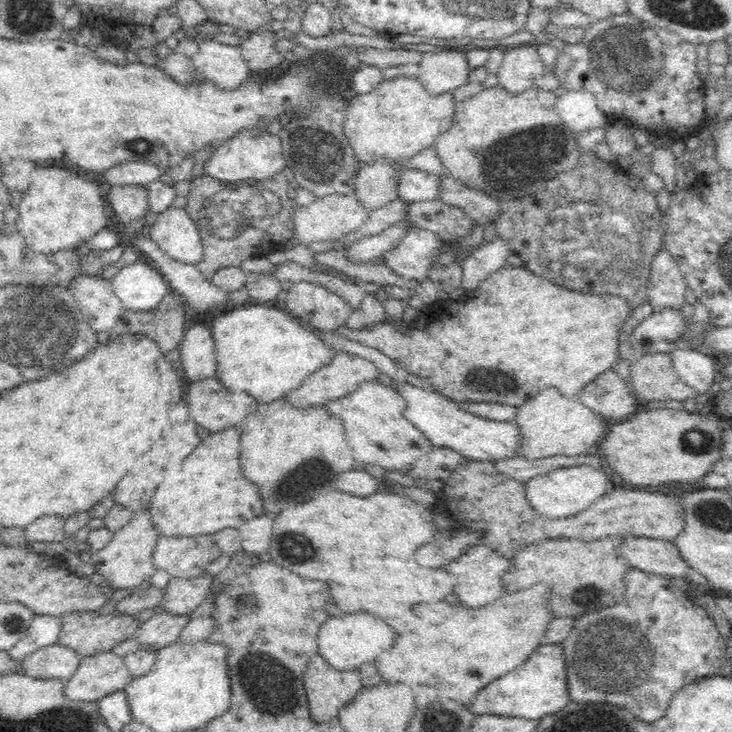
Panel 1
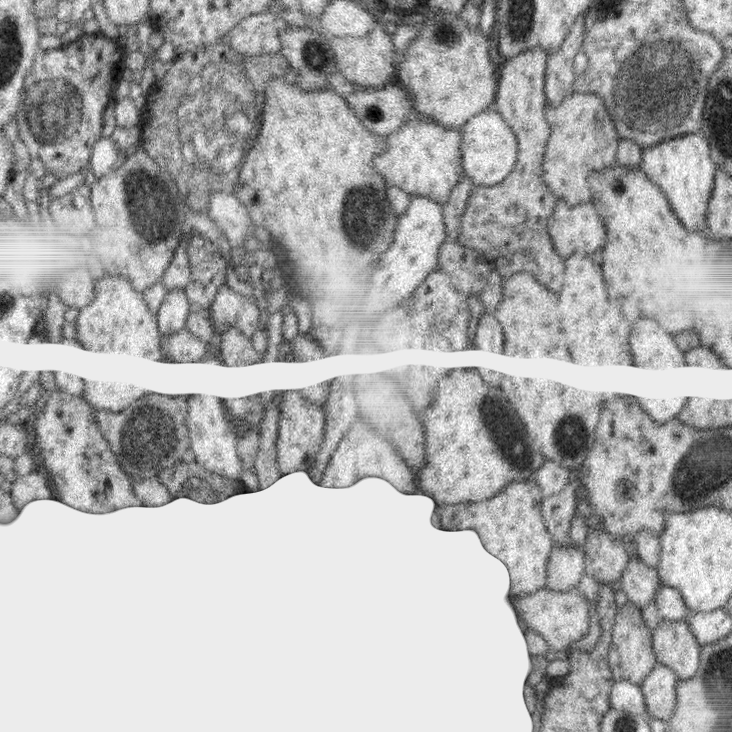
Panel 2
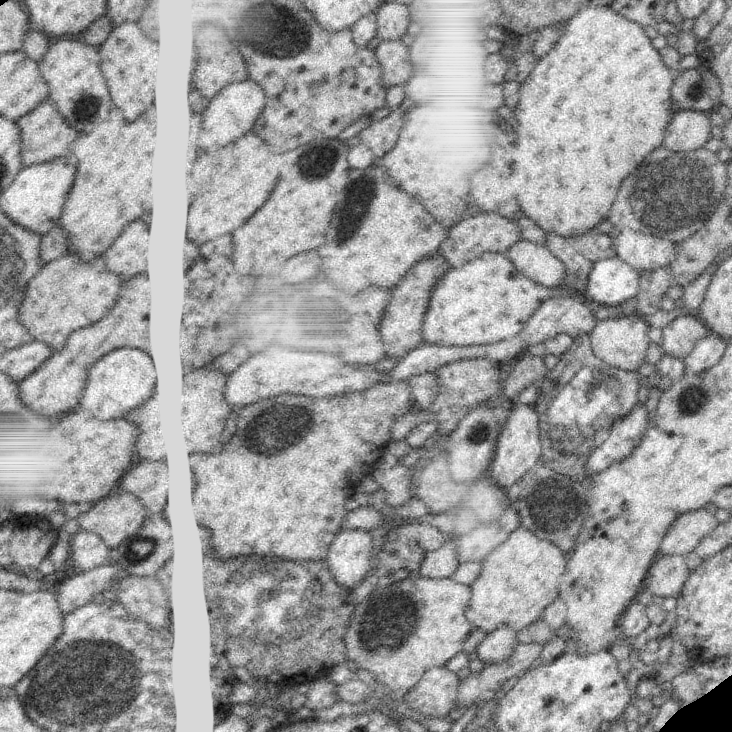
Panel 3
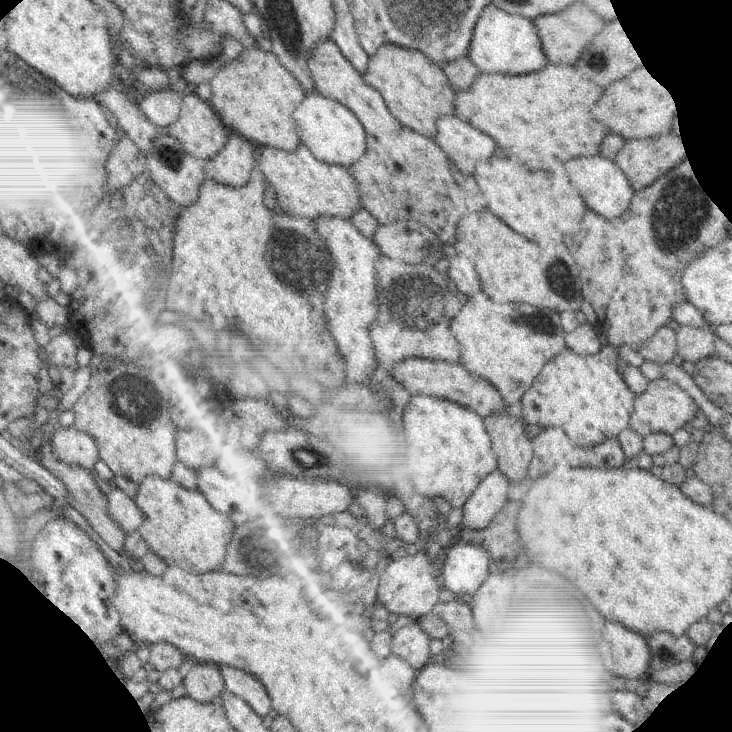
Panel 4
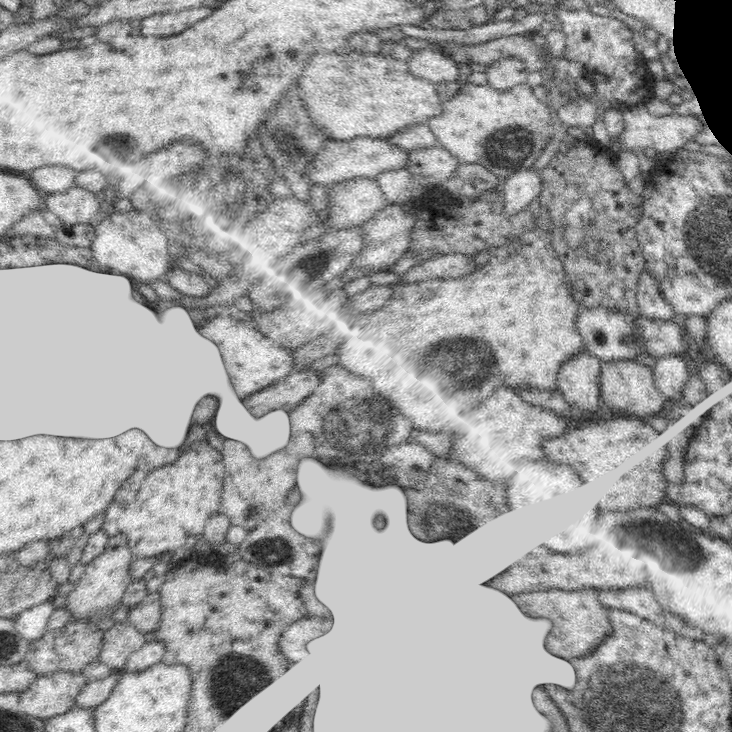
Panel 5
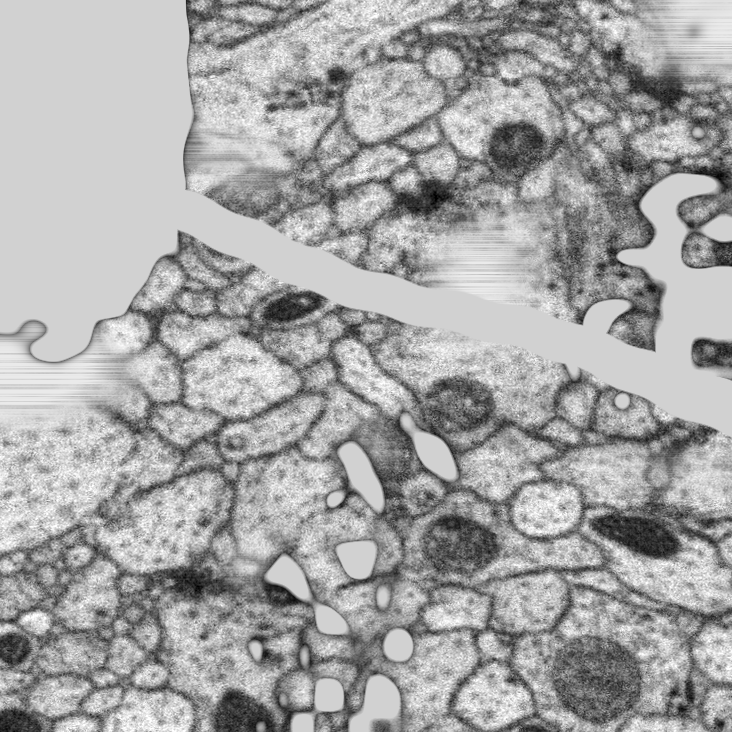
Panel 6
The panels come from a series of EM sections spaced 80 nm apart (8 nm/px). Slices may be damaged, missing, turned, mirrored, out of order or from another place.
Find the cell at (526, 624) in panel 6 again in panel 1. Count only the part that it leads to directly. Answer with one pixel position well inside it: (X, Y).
(588, 575)

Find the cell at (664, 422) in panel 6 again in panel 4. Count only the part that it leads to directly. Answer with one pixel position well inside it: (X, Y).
(160, 107)

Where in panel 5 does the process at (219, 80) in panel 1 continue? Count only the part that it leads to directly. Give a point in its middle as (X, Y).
(173, 24)

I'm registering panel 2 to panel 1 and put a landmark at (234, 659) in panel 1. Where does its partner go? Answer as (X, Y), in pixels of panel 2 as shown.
(678, 499)

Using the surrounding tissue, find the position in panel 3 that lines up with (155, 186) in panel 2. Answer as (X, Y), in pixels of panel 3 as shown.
(365, 634)

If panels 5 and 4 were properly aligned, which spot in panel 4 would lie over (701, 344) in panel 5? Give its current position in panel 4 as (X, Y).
(122, 100)

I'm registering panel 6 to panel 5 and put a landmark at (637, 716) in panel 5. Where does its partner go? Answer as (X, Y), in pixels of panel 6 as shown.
(601, 684)

